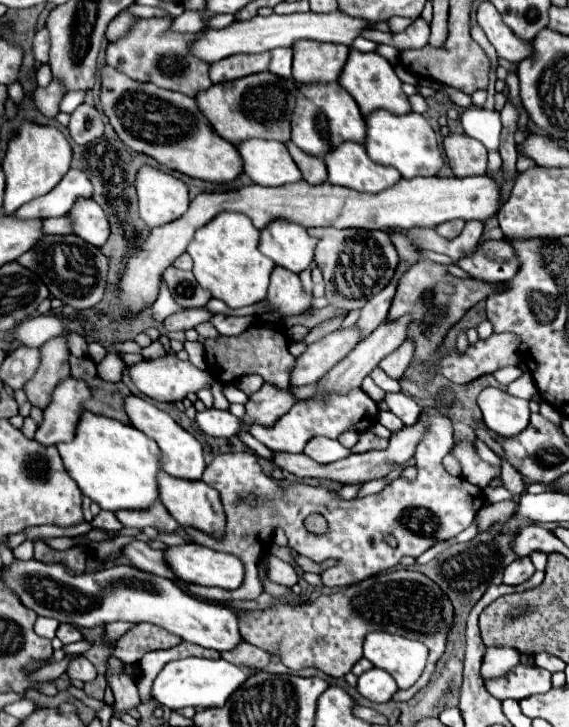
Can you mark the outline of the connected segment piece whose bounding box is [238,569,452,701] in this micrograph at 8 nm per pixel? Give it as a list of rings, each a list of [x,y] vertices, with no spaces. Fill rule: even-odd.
[[[396,569],[368,577],[360,583],[352,583],[332,595],[320,595],[314,603],[276,603],[268,609],[240,611],[242,637],[278,657],[286,667],[300,671],[314,667],[330,677],[342,677],[350,673],[352,665],[362,655],[364,637],[372,631],[386,631],[420,641],[428,647],[428,663],[422,677],[408,689],[398,691],[394,701],[412,699],[430,679],[436,661],[446,647],[446,635],[452,627],[452,603],[448,597],[428,579],[424,573],[410,569]]]

